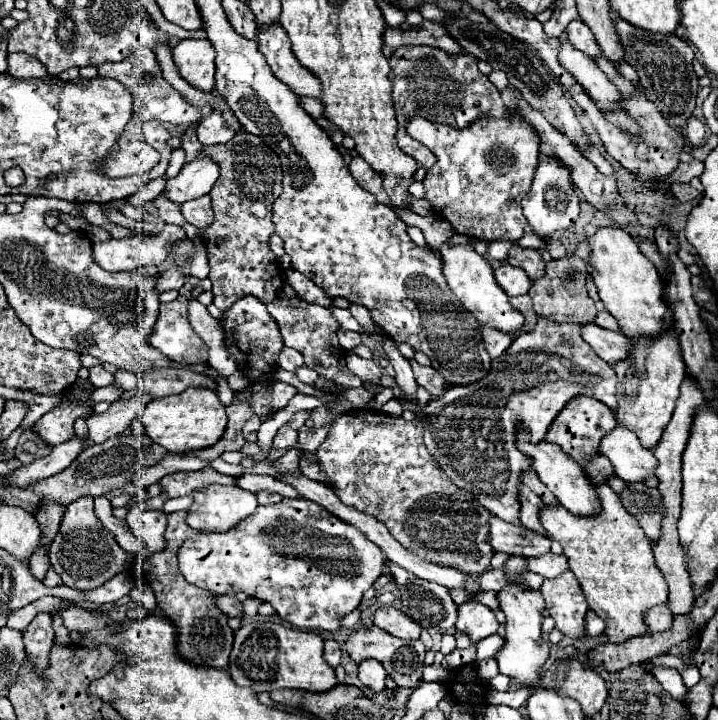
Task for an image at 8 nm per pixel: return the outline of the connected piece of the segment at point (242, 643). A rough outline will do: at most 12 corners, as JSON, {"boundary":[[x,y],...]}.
{"boundary":[[255,620],[229,674],[255,694],[339,684],[315,632]]}

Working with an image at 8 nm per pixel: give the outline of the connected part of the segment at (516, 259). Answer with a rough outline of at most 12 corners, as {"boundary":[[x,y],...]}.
{"boundary":[[513,246],[505,262],[531,280],[545,274],[539,250]]}

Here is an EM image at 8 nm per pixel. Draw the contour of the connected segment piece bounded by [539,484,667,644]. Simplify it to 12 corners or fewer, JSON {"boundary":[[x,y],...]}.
{"boundary":[[597,484],[601,510],[541,502],[589,608],[621,644],[667,602],[651,540]]}

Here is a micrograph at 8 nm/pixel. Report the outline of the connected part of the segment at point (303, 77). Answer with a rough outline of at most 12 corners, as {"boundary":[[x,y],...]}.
{"boundary":[[281,24],[257,36],[273,74],[299,96],[319,98],[321,84],[301,68]]}

